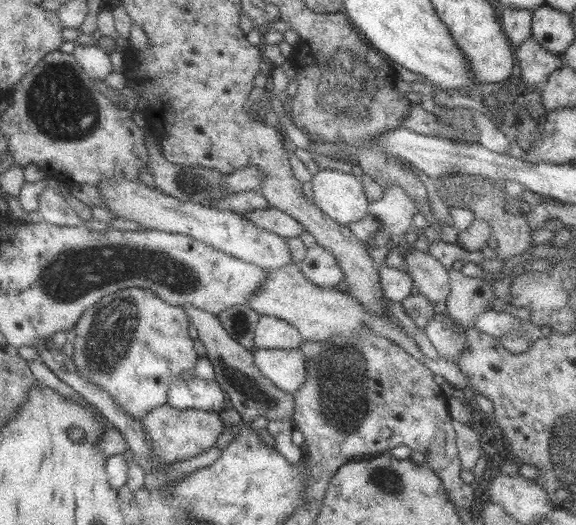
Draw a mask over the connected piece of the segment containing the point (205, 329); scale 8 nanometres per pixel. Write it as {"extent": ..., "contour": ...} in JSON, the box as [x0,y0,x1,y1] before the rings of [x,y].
{"extent":[184,304,295,423],"contour":[[[184,304],[184,311],[186,311],[188,317],[190,317],[190,324],[194,325],[198,331],[200,341],[206,347],[206,357],[212,361],[215,369],[215,380],[220,384],[220,388],[226,391],[228,397],[230,397],[230,403],[234,406],[234,409],[241,414],[244,423],[252,423],[257,417],[265,417],[269,421],[283,421],[284,419],[292,419],[295,413],[295,400],[291,394],[281,391],[278,387],[274,386],[274,383],[270,381],[260,370],[255,363],[253,352],[244,348],[242,344],[238,343],[238,340],[232,338],[230,334],[226,333],[226,328],[222,326],[218,315],[200,310],[192,304]]]}

